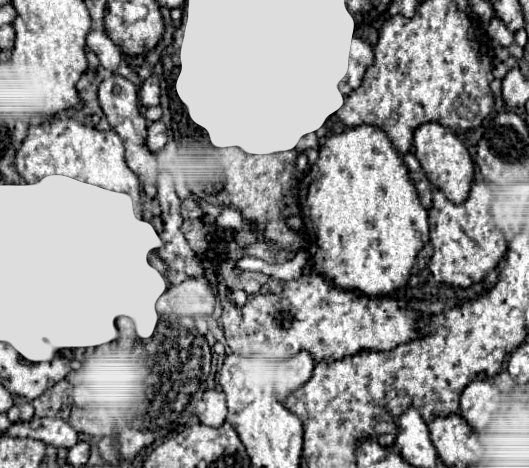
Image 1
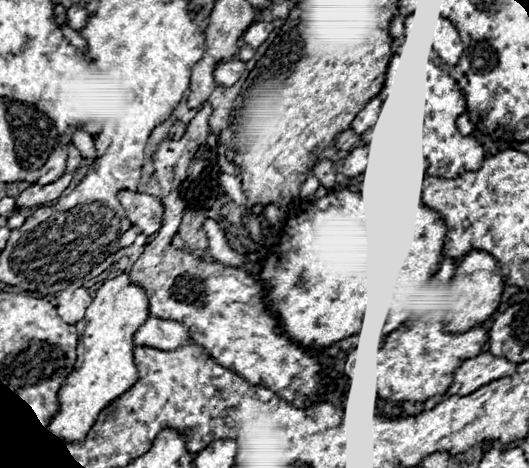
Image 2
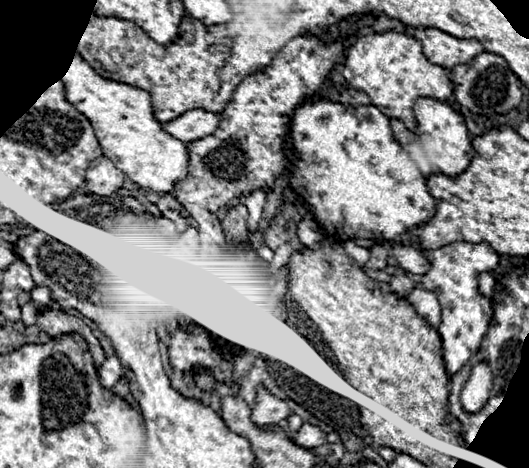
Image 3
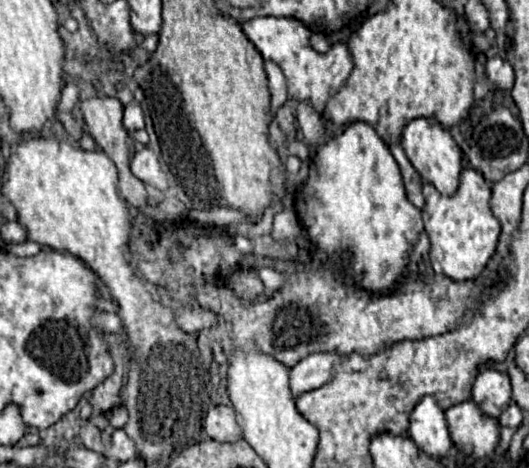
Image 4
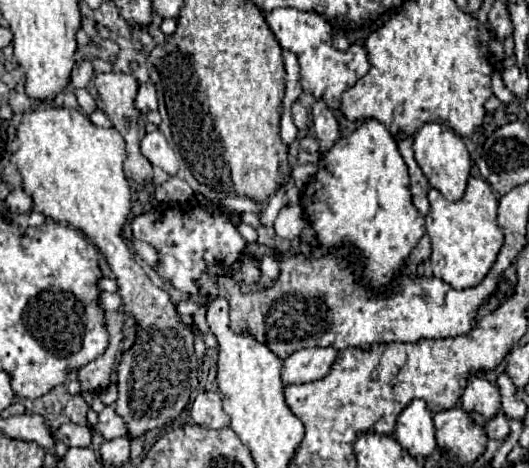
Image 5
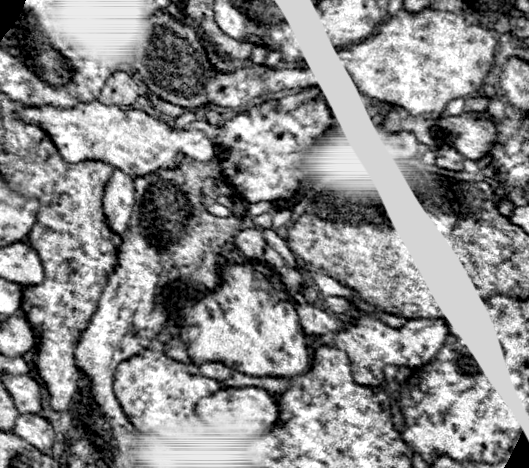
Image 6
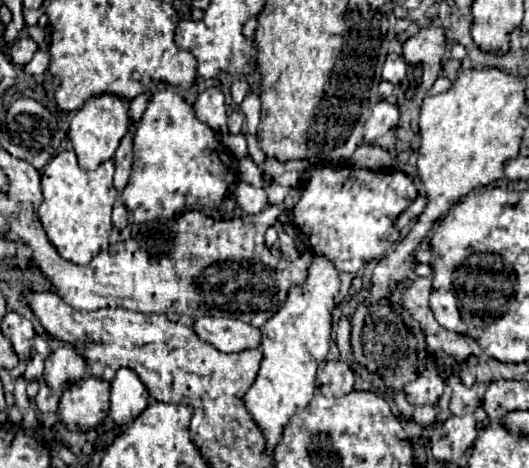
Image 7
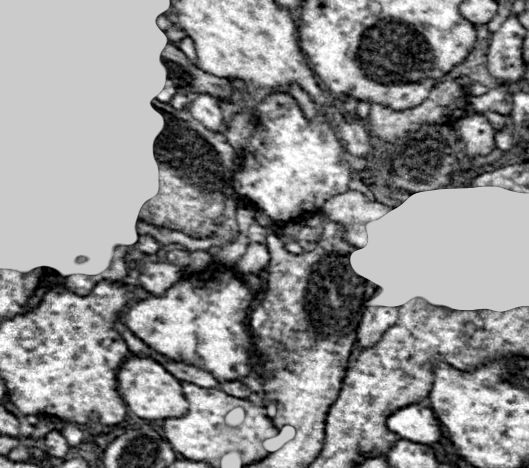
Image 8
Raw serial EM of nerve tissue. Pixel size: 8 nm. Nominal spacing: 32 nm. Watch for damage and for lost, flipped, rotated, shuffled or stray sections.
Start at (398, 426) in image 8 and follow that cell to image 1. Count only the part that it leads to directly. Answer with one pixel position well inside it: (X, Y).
(413, 442)

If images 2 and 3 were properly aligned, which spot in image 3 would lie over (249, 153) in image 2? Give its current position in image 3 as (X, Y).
(296, 300)

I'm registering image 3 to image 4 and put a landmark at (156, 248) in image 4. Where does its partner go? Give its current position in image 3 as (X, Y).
(198, 367)

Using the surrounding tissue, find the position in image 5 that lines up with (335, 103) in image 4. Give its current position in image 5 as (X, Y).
(350, 100)

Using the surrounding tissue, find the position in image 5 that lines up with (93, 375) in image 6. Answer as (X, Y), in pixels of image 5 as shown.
(477, 308)

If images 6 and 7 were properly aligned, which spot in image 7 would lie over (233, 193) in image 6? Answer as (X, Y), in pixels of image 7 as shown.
(295, 229)

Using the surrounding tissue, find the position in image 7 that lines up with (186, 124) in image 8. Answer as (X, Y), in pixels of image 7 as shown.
(365, 102)

